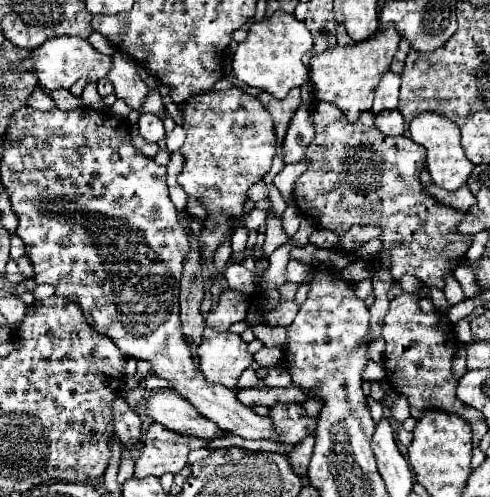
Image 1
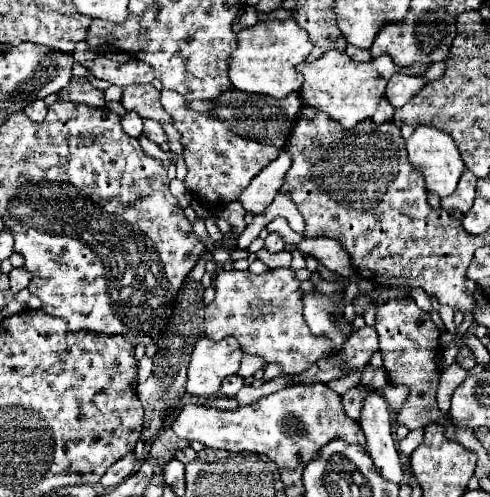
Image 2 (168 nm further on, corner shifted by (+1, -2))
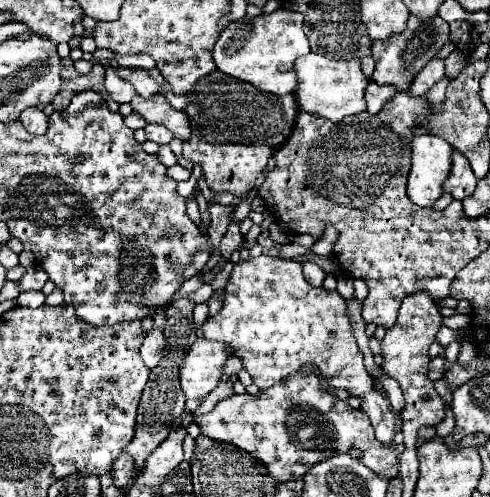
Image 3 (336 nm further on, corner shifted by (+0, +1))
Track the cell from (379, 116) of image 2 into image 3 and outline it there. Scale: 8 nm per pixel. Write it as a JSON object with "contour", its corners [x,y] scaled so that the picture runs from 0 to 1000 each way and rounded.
{"contour":[[[755,161],[751,177],[747,177],[747,209],[751,209],[751,225],[767,229],[771,221],[780,221],[780,213],[800,201],[800,193],[808,189],[804,173],[780,173],[767,169],[763,161]]]}

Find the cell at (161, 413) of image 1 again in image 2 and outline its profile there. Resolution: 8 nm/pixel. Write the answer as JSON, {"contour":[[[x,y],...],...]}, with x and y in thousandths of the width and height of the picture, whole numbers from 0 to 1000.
{"contour":[[[659,771],[594,775],[484,823],[435,823],[386,811],[365,827],[353,867],[365,879],[386,887],[402,883],[435,903],[537,911],[565,944],[606,944],[606,936],[639,928],[680,883],[700,883],[704,891],[724,891],[745,903],[745,875],[733,851],[704,835],[696,799]]]}

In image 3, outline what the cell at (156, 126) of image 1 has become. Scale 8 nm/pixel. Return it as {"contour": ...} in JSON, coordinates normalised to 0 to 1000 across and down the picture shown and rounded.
{"contour":[[[302,249],[294,258],[294,266],[298,266],[298,278],[310,282],[310,286],[318,286],[318,290],[343,290],[355,278],[355,270],[347,270],[347,262],[339,262],[327,249]]]}

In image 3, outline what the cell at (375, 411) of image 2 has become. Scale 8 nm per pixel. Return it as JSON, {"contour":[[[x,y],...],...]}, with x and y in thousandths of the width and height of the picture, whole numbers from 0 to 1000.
{"contour":[[[539,511],[527,519],[510,519],[502,527],[490,523],[486,531],[478,531],[478,543],[465,559],[457,588],[461,588],[461,600],[457,600],[453,624],[441,636],[429,636],[420,644],[416,676],[429,684],[449,684],[465,692],[478,704],[478,712],[494,720],[498,740],[518,761],[522,777],[543,785],[555,773],[584,761],[588,753],[600,753],[616,732],[645,732],[657,757],[682,781],[702,781],[706,789],[714,789],[714,797],[727,797],[739,805],[735,821],[755,841],[755,853],[767,869],[767,885],[780,893],[804,893],[808,833],[788,793],[771,785],[763,761],[743,740],[739,708],[727,696],[714,644],[706,636],[706,604],[690,588],[669,588],[661,579],[633,575],[616,555],[616,531],[592,527],[580,519],[551,519]]]}

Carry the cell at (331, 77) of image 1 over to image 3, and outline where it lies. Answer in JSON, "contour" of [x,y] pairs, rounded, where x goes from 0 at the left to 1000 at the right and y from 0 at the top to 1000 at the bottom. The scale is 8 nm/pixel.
{"contour":[[[629,109],[604,121],[600,141],[608,149],[604,201],[620,225],[665,233],[678,245],[694,245],[706,233],[747,221],[743,181],[755,161],[739,149],[731,117],[706,125],[706,121],[673,121],[657,109]]]}

